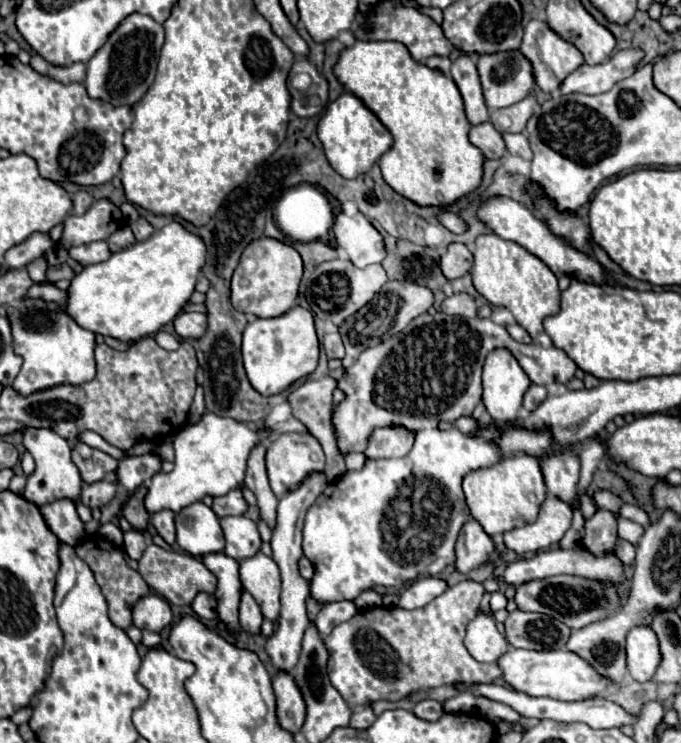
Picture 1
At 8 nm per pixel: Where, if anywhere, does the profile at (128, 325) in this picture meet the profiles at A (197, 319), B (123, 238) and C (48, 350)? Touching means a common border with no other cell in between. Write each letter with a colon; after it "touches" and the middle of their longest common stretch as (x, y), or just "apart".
A: touches (176, 316)
B: touches (125, 247)
C: touches (78, 323)

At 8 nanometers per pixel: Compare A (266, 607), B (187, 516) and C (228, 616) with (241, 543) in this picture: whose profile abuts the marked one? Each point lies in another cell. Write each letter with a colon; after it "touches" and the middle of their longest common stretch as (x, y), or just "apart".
A: touches (250, 556)
B: touches (222, 533)
C: touches (230, 556)

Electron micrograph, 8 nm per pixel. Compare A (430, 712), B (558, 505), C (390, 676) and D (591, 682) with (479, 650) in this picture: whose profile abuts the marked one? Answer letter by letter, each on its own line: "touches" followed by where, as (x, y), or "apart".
A: apart
B: apart
C: touches (466, 647)
D: touches (502, 654)

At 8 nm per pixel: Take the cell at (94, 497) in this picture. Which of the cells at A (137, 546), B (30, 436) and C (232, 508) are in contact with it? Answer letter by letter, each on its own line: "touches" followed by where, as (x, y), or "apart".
A: apart
B: touches (81, 491)
C: apart

